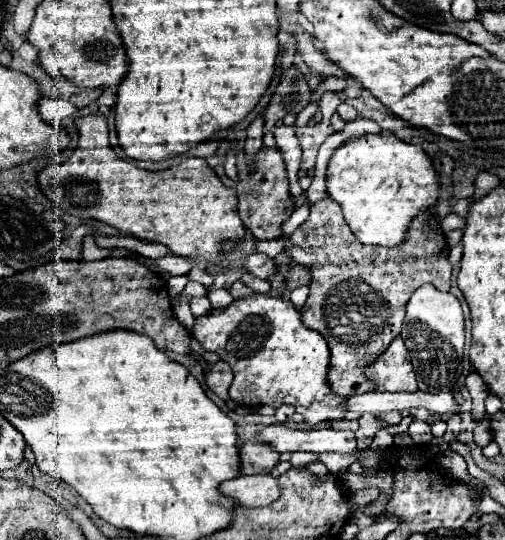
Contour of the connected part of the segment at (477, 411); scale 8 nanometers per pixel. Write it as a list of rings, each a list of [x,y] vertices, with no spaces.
[[[473,371],[466,376],[465,385],[473,401],[471,414],[474,420],[478,420],[485,414],[484,401],[489,395],[489,390],[476,371]]]

